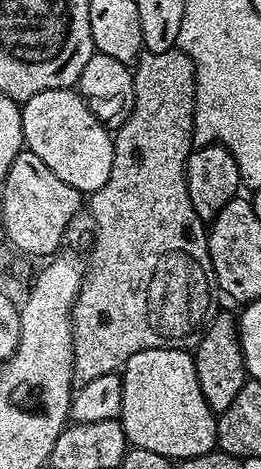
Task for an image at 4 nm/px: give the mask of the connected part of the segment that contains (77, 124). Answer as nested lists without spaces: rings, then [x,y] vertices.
[[[78,89],[37,92],[37,96],[22,103],[21,109],[23,145],[53,172],[53,176],[65,180],[69,188],[77,188],[84,196],[105,188],[105,180],[109,180],[109,172],[113,172],[115,139],[112,131],[93,116]]]

